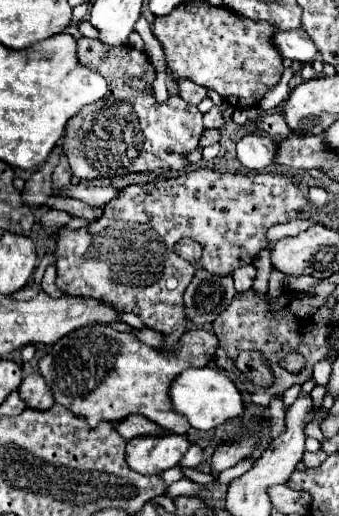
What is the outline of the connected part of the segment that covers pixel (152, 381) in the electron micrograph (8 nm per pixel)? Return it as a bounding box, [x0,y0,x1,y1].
[38,326,218,432]

